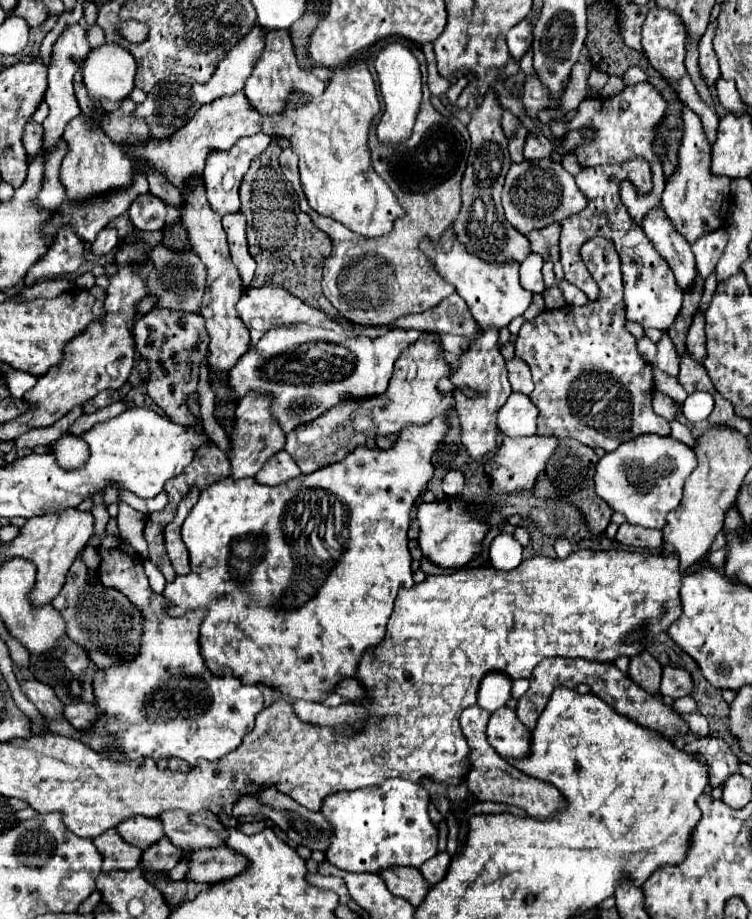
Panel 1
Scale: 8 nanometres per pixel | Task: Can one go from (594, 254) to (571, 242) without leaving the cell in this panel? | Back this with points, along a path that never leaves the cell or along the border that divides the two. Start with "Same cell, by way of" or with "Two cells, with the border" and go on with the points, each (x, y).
Two cells, with the border (598, 282), (589, 274), (580, 255), (582, 245), (585, 245), (586, 241), (596, 237), (610, 240), (614, 244), (614, 249), (617, 251), (621, 263)

